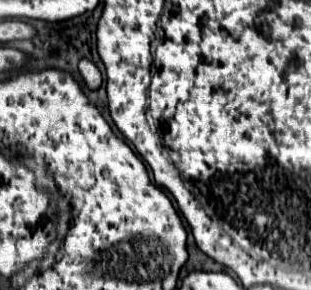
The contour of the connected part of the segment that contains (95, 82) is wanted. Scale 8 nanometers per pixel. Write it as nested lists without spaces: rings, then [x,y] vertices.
[[[81,59],[79,61],[79,71],[81,71],[81,77],[83,77],[83,81],[85,81],[85,85],[89,89],[99,89],[101,73],[99,73],[99,69],[89,59]]]

